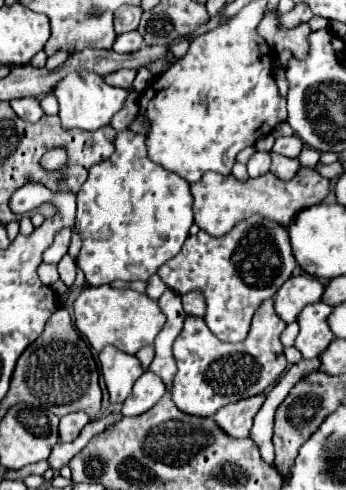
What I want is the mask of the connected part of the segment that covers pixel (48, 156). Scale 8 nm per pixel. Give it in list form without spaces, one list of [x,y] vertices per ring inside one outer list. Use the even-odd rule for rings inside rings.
[[[51,149],[41,157],[41,167],[45,167],[47,171],[61,171],[67,167],[67,153],[65,149]]]

